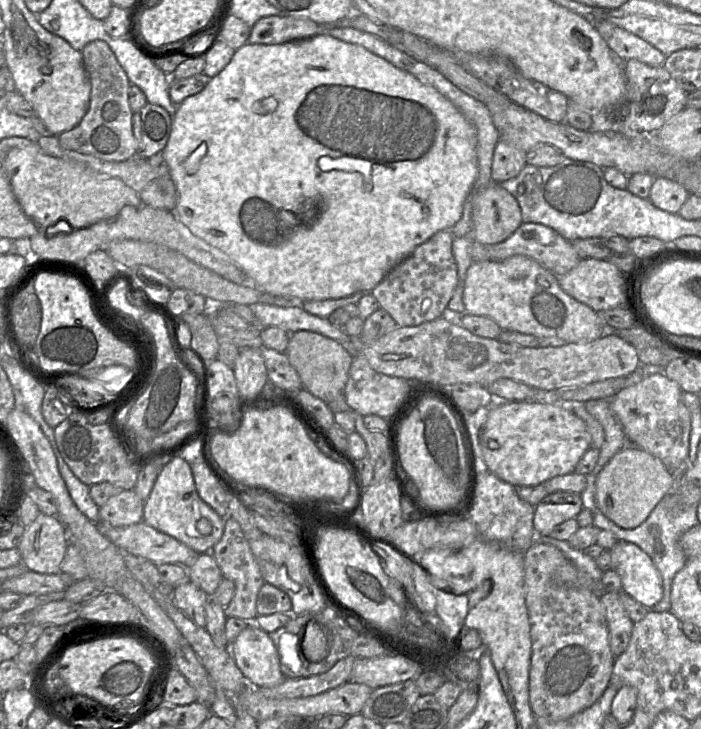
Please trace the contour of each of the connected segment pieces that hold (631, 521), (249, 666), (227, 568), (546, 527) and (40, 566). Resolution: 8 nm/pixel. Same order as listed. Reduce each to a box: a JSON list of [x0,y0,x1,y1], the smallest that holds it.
[[595,444,676,529],[230,626,285,687],[206,518,265,619],[533,491,582,536],[17,513,68,574]]

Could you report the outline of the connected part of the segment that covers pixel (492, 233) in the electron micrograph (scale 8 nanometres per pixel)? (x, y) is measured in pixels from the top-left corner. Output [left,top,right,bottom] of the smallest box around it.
[471,183,521,245]

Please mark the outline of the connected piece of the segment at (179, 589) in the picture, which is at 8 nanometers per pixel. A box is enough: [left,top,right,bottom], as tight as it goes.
[173,581,209,627]

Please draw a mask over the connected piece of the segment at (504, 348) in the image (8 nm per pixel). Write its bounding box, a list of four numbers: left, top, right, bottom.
[351,317,641,391]

